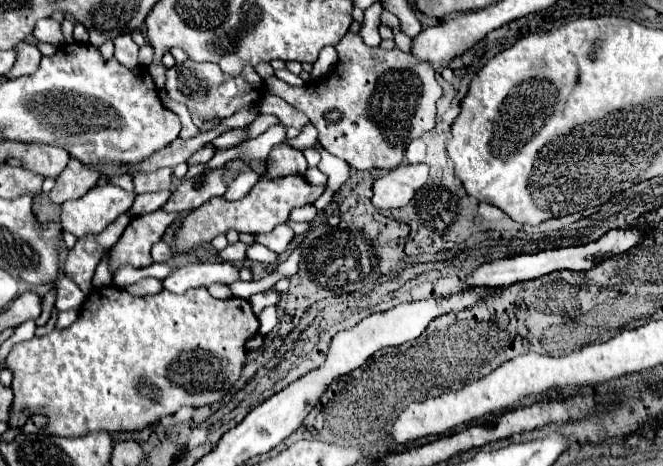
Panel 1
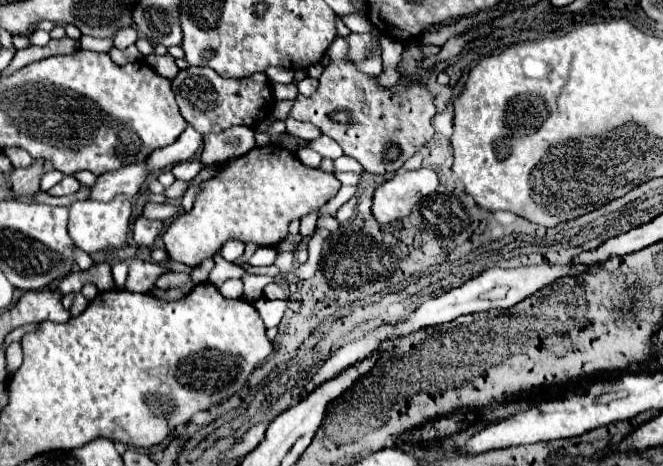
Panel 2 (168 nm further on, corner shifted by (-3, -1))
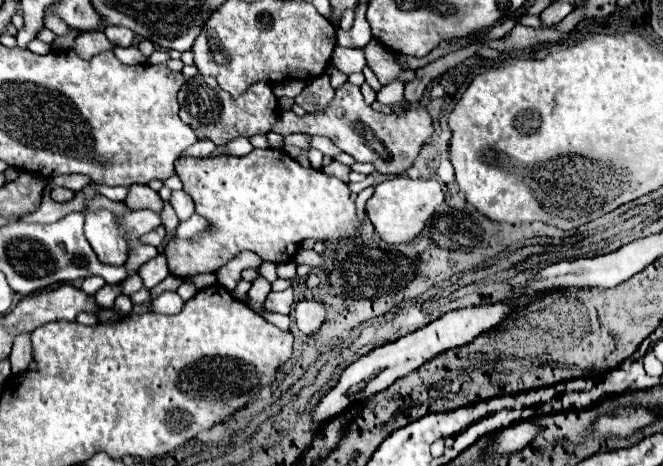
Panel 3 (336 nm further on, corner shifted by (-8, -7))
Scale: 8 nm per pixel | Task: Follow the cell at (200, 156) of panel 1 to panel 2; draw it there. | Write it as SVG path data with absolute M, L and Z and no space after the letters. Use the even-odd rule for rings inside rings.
M186 160L186 162L176 164L172 168L172 174L174 174L176 180L194 180L200 170L202 170L202 162L198 162L198 160Z

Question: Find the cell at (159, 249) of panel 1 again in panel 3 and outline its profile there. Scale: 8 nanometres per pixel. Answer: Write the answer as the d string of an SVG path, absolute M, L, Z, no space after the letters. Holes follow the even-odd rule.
M159 254L155 256L153 260L145 262L141 268L139 268L139 276L143 278L143 284L145 288L153 288L155 284L159 284L161 280L165 280L169 276L169 266L167 266L167 258L165 254Z

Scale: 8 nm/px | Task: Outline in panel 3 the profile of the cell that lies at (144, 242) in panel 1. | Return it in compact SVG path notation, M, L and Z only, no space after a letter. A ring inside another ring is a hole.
M161 226L161 228L155 228L153 232L141 236L141 242L143 242L143 244L151 244L151 246L159 246L159 244L165 240L165 236L167 236L167 232L165 232L165 228Z

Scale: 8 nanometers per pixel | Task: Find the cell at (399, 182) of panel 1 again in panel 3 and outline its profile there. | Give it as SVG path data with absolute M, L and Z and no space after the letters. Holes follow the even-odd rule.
M397 176L391 180L385 180L375 186L373 196L367 200L367 214L369 220L375 226L375 232L389 244L401 244L415 240L415 236L421 232L425 222L433 216L435 208L443 202L443 190L441 184L433 178L429 180L411 180L407 176Z

